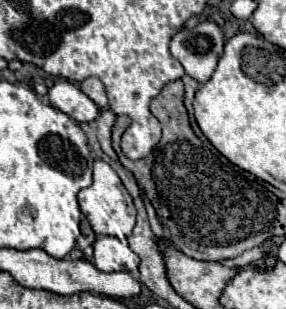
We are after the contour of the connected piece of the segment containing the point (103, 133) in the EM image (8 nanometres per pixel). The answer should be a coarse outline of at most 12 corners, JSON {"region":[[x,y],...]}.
{"region":[[100,113],[98,141],[102,151],[116,161],[116,153],[110,145],[116,113]]}

